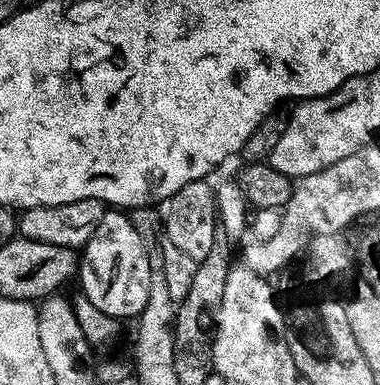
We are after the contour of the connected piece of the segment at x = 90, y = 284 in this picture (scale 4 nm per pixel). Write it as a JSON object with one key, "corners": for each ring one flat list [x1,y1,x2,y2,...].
{"corners":[[108,210,93,236,85,242,78,269,79,291,102,314,117,318,139,317,150,298,152,267,148,261,149,245,134,230,131,219,123,211]]}

